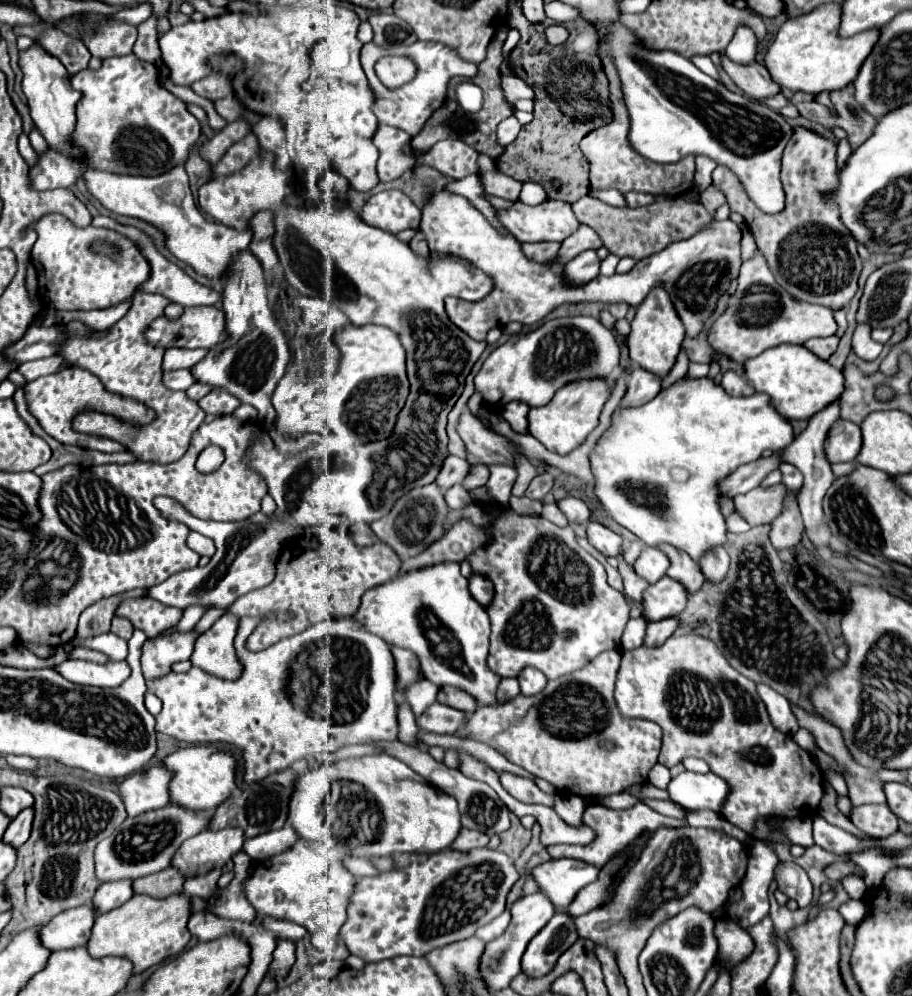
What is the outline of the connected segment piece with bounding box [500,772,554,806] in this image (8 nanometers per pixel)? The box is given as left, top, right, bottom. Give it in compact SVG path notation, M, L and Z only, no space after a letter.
M500 772L500 782L502 786L516 798L526 804L544 804L544 806L554 806L554 796L542 792L532 780L520 778L510 772Z

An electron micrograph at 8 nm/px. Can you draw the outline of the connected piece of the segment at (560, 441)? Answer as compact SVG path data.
M606 378L572 380L570 384L564 384L546 406L530 408L530 412L528 412L528 432L536 440L540 440L550 452L570 454L598 426L598 416L602 412L604 402L610 396L610 388L612 386Z

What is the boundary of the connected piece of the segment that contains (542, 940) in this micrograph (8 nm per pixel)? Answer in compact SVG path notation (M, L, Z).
M558 910L552 920L530 940L522 956L522 970L526 974L542 976L552 970L560 954L564 954L578 940L574 920L576 918L568 912Z

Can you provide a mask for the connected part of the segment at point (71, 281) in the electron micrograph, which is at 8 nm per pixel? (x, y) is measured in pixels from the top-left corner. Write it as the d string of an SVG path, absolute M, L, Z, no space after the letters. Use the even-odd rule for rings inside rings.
M46 214L30 228L38 234L32 248L32 264L38 272L38 294L44 306L54 310L104 310L130 300L136 286L150 276L150 266L138 246L110 228L78 228L62 214ZM92 240L110 240L120 248L118 258L98 258L90 252Z

